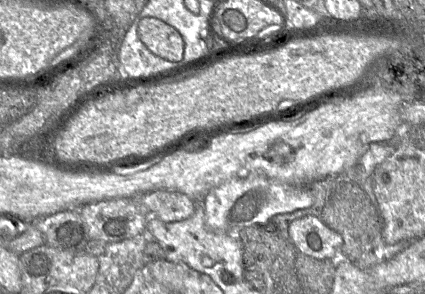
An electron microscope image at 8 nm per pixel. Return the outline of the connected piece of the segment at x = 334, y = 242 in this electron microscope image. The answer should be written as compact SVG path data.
M305 216L292 221L288 236L298 253L320 260L336 260L340 256L342 237L319 216Z

